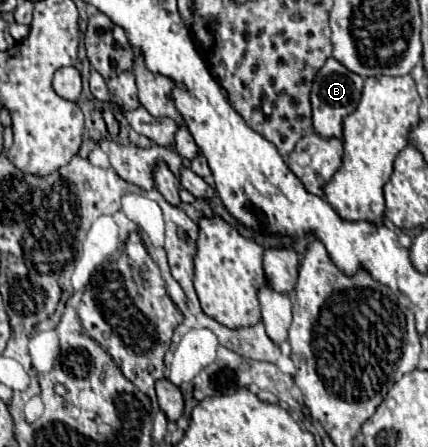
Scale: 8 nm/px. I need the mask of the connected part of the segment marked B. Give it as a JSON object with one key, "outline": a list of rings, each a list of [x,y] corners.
{"outline":[[[328,59],[324,67],[316,73],[314,83],[312,83],[312,93],[310,93],[310,103],[312,103],[312,129],[316,135],[330,139],[342,139],[342,121],[348,117],[352,111],[356,111],[356,103],[360,103],[362,95],[362,85],[364,79],[360,75],[352,75],[342,63],[336,63],[336,59]]]}

